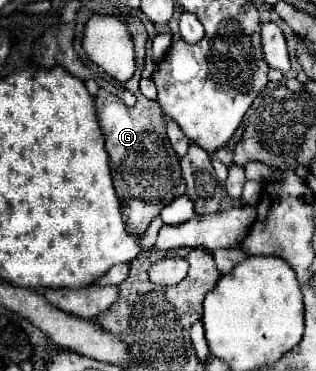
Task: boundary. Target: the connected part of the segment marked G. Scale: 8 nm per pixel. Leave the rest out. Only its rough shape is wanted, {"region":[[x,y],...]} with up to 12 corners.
{"region":[[130,32],[137,72],[95,106],[131,234],[185,194],[157,100],[140,93],[147,32]]}

